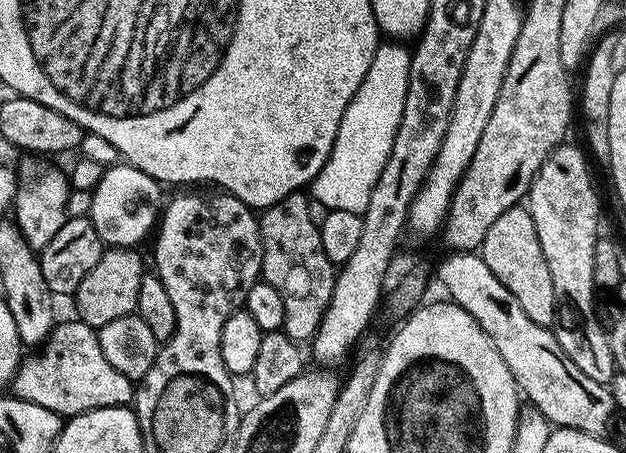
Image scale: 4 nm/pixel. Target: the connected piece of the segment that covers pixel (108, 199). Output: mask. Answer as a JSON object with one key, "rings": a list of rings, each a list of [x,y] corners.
{"rings":[[[118,162],[104,169],[103,176],[92,191],[90,220],[97,234],[108,247],[138,247],[152,233],[159,218],[160,183],[155,178],[141,172],[135,166]]]}

